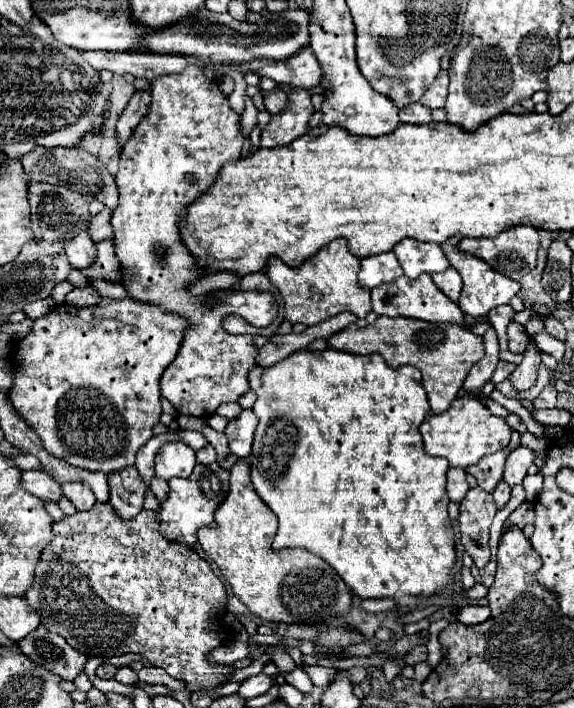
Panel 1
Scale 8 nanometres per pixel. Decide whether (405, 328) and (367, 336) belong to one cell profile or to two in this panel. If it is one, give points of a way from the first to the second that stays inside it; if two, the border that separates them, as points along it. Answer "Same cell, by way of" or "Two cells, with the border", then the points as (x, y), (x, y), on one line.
Same cell, by way of (386, 331)

